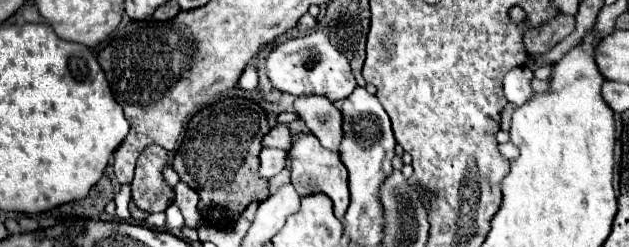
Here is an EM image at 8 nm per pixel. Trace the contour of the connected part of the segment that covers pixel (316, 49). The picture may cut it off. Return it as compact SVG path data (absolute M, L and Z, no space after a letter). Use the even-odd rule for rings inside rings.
M315 29L313 33L297 39L289 39L277 49L271 51L267 59L267 77L271 79L273 87L289 95L321 95L329 101L345 99L355 87L355 77L349 67L349 61L341 57L341 53L331 47L327 39L327 31Z

